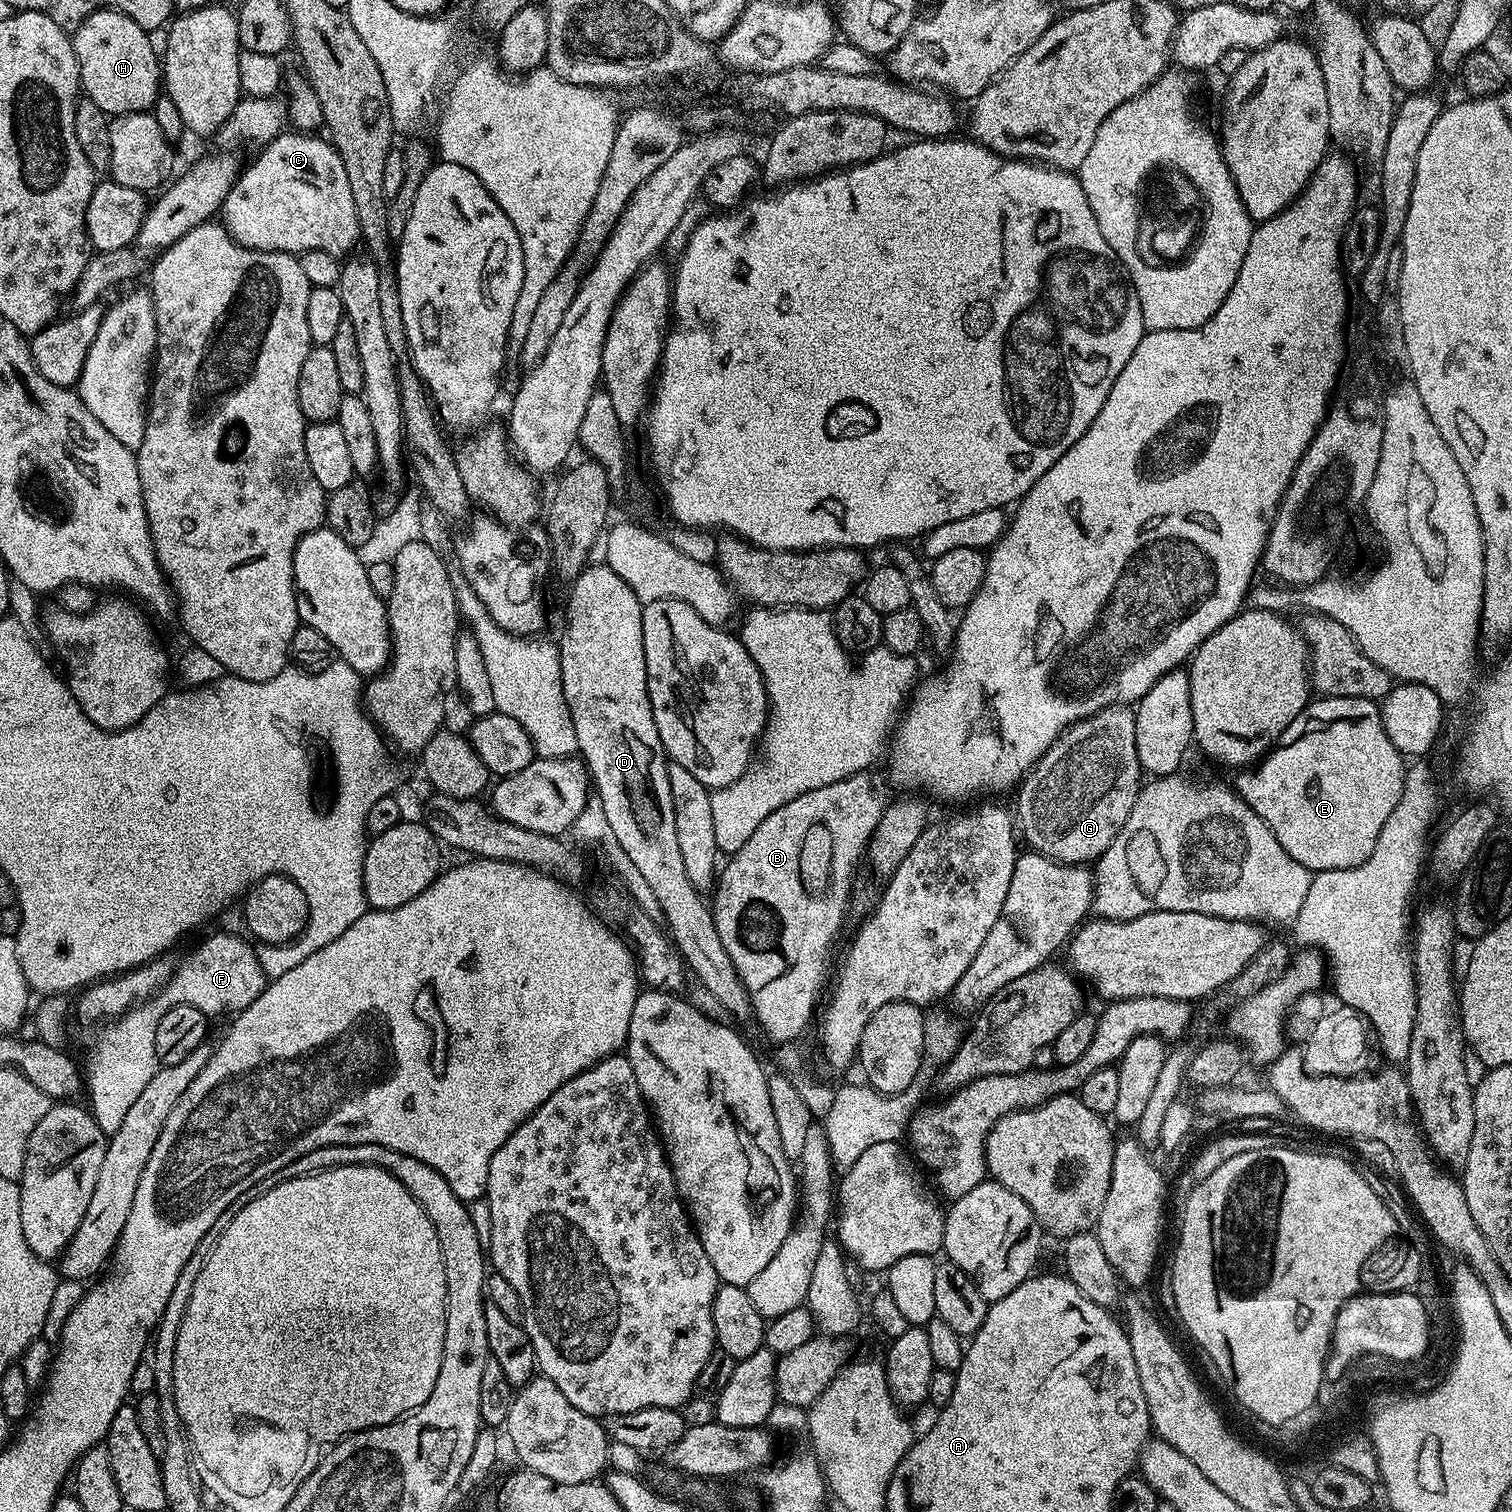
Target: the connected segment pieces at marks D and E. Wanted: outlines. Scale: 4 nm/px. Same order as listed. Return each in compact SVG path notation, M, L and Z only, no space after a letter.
M606 562L589 563L571 581L568 592L568 613L564 616L564 633L558 636L560 665L562 666L562 694L566 694L568 717L574 722L574 734L578 734L576 752L588 768L594 792L606 810L606 822L618 838L618 846L626 850L630 862L646 878L646 886L654 894L660 907L660 916L666 931L684 961L687 971L704 983L704 988L732 1016L753 1013L748 1001L748 991L738 978L730 956L718 938L718 930L712 921L711 907L701 893L686 878L686 866L678 850L678 833L674 831L674 802L670 794L668 777L669 761L654 722L654 710L650 706L646 658L642 650L643 607L639 598L626 586Z
M1325 696L1309 702L1298 718L1286 726L1267 755L1251 770L1241 771L1244 773L1234 781L1234 787L1250 810L1270 826L1282 850L1315 874L1362 866L1370 858L1374 842L1382 834L1382 826L1386 826L1386 818L1394 814L1394 806L1402 798L1405 771L1405 757L1386 738L1377 701Z

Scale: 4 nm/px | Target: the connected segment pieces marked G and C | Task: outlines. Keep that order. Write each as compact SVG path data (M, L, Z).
M1109 706L1072 725L1046 754L1029 770L1019 785L1020 797L1016 800L1015 815L1018 828L1028 839L1027 847L1040 852L1059 864L1088 866L1100 859L1102 853L1126 826L1130 810L1142 787L1142 769L1138 762L1136 745L1136 713L1128 706Z
M285 130L263 145L259 149L260 157L241 171L240 179L230 194L226 194L222 209L222 223L239 244L263 252L299 254L326 250L326 254L337 258L347 257L353 251L351 248L360 240L360 227L358 214L354 214L354 198L350 194L346 166L342 166L342 158L331 143L318 137L299 130Z

